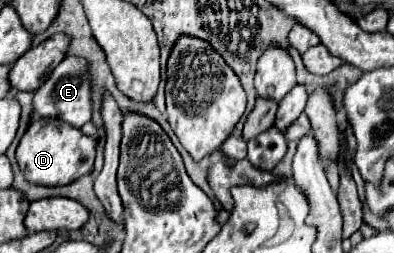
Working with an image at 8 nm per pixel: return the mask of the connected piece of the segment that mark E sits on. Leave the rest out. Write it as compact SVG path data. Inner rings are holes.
M65 57L45 79L45 83L35 91L33 113L41 119L59 119L73 127L83 127L91 119L91 99L89 99L89 79L85 75L85 61L79 57Z

